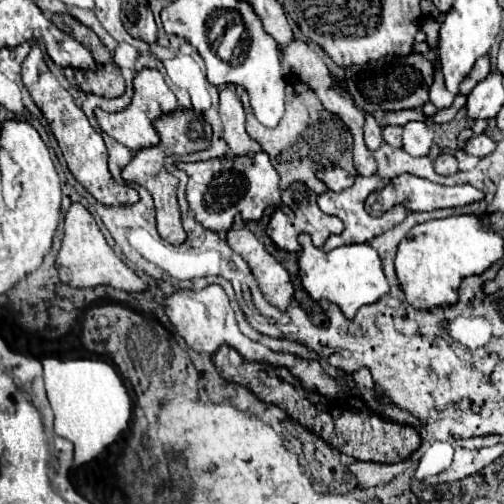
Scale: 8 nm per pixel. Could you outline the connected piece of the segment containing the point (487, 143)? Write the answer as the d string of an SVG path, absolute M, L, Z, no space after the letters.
M481 133L481 135L475 135L475 137L471 137L469 141L467 141L467 145L465 145L465 153L467 155L473 155L473 157L487 157L487 155L491 155L493 151L495 151L495 141L491 139L491 137L487 137L485 133Z

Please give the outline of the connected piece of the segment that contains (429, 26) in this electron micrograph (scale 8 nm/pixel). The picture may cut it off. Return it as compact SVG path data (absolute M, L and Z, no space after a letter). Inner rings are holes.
M427 15L427 17L423 19L421 29L423 29L425 35L427 35L427 43L429 43L433 49L439 49L439 29L441 29L441 21L437 21L433 15Z

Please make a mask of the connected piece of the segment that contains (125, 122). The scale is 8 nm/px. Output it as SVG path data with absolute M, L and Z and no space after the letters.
M141 69L137 75L135 75L135 95L133 95L133 101L127 109L119 111L119 113L105 113L101 109L95 109L95 117L101 125L101 129L113 137L115 141L119 141L121 145L125 145L127 149L131 149L133 153L145 149L145 147L153 147L159 143L159 135L155 131L155 121L161 117L161 115L167 115L167 113L173 113L177 109L177 97L173 95L173 91L167 87L163 75L155 69Z

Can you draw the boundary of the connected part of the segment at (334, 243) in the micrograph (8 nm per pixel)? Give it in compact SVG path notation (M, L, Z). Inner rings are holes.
M357 175L353 187L345 189L345 191L341 191L341 193L331 193L331 191L327 191L327 193L319 195L319 209L321 209L323 213L327 213L327 215L339 217L339 219L345 223L345 231L343 231L341 235L331 235L331 237L327 239L327 243L323 245L325 251L337 249L337 247L341 247L341 245L351 245L351 243L369 243L371 239L383 235L385 231L389 231L391 227L399 225L399 223L405 219L407 213L405 213L405 207L401 207L401 205L389 209L389 213L385 213L383 217L371 217L371 215L365 211L365 199L367 199L367 195L369 195L371 191L383 189L385 185L387 185L385 179L381 179L379 175L371 175L371 177L359 177L359 175Z

